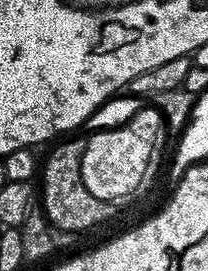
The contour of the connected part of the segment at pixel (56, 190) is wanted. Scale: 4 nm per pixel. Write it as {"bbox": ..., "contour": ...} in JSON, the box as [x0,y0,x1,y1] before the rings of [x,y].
{"bbox":[41,134,116,234],"contour":[[[79,134],[60,139],[54,145],[56,148],[48,154],[47,160],[45,156],[41,164],[41,180],[43,176],[41,211],[47,217],[47,222],[51,227],[69,231],[72,234],[87,232],[90,228],[95,228],[98,224],[103,224],[115,216],[116,205],[110,200],[93,198],[93,194],[89,194],[81,178],[81,158],[85,154],[86,145],[86,139],[82,135],[79,137]]]}

